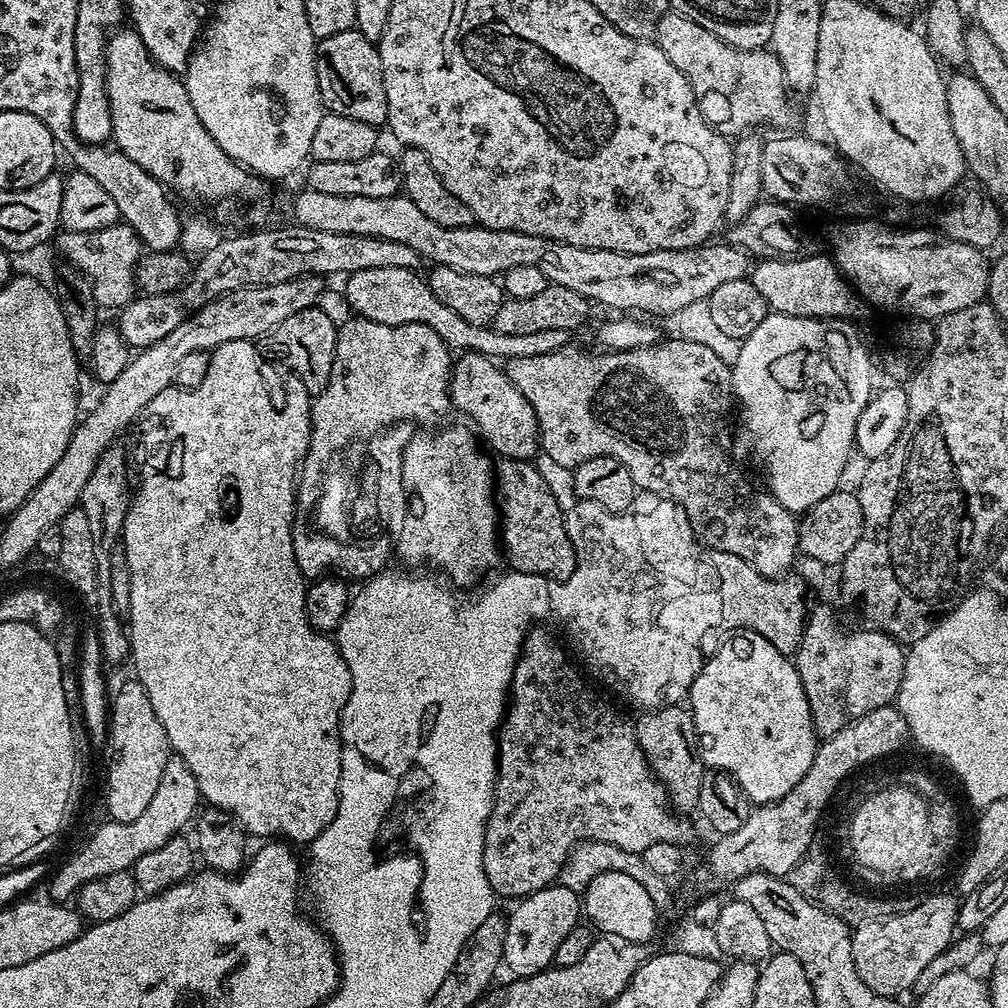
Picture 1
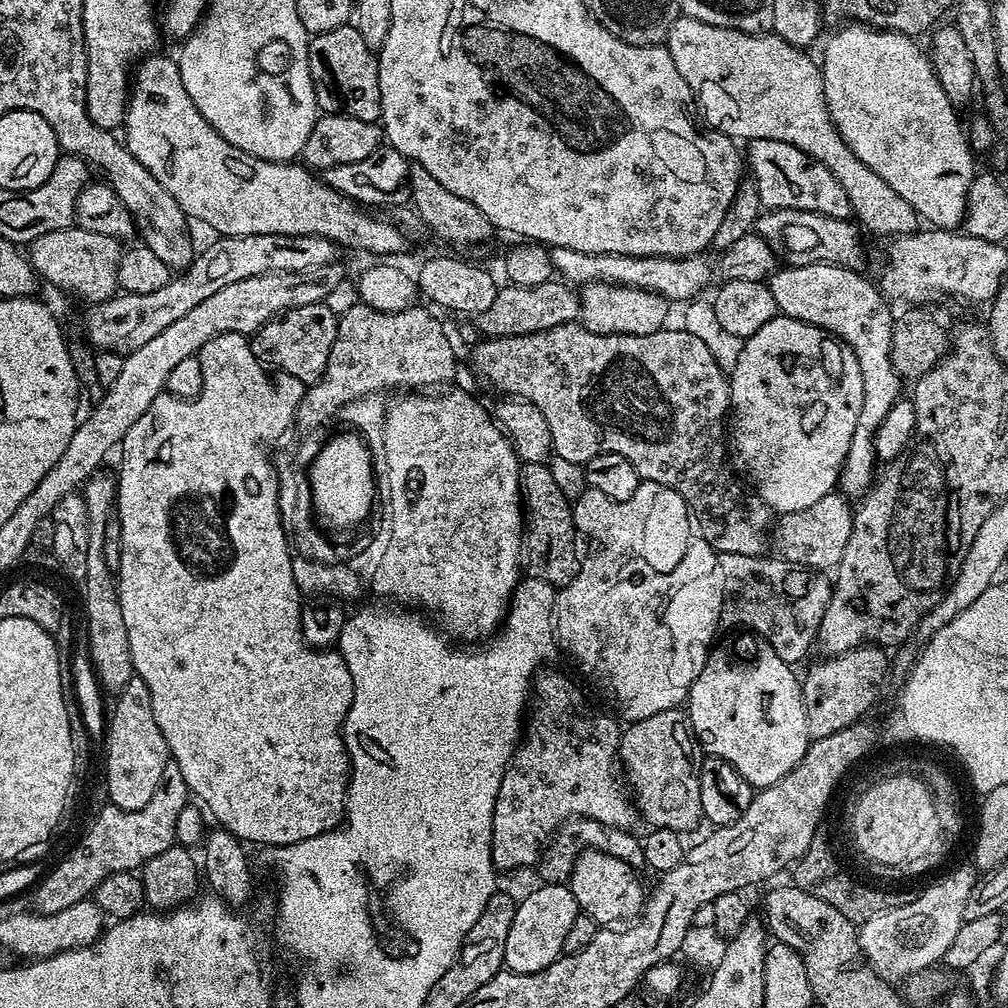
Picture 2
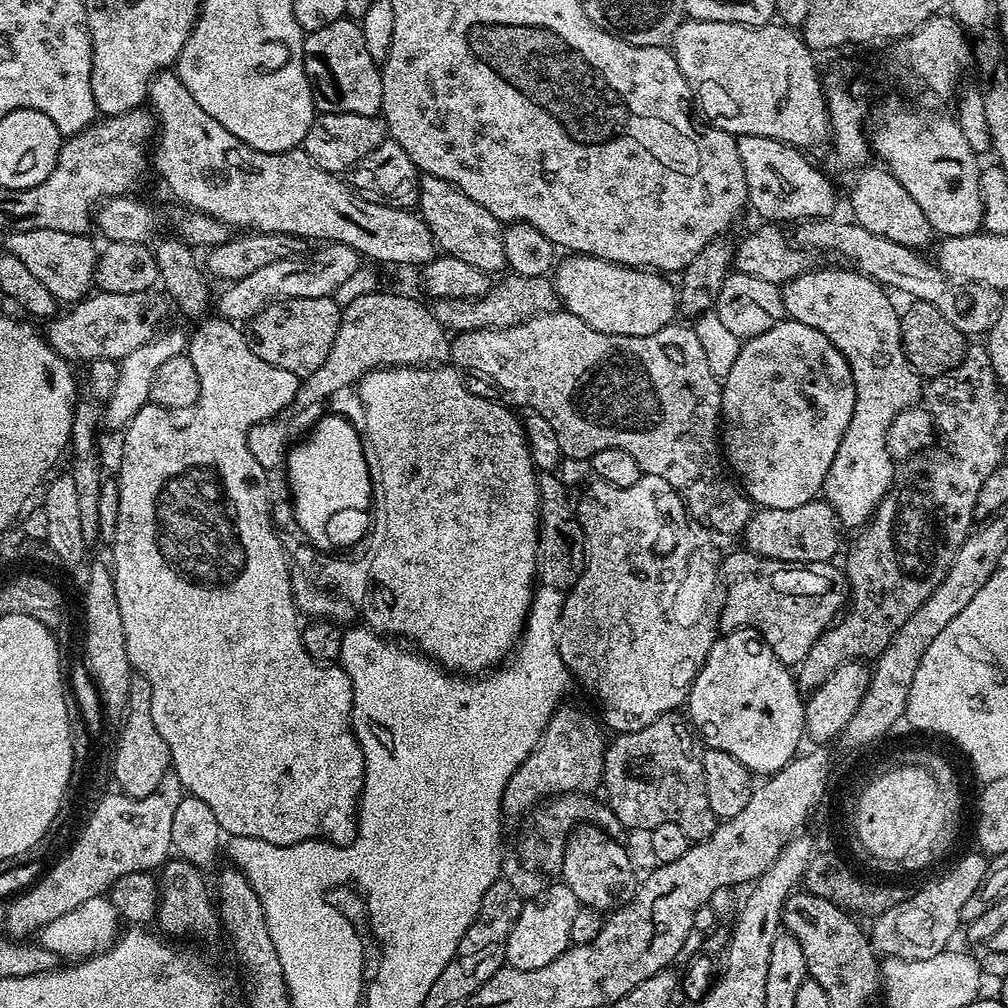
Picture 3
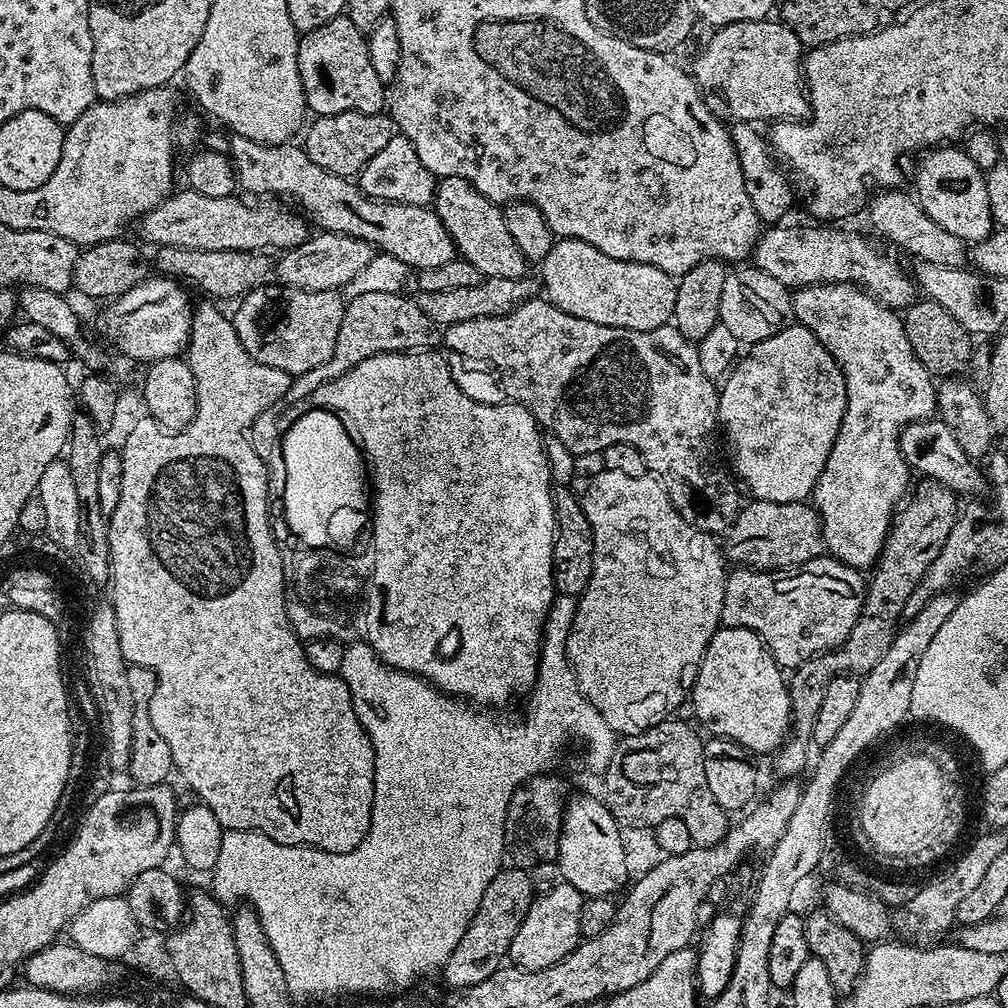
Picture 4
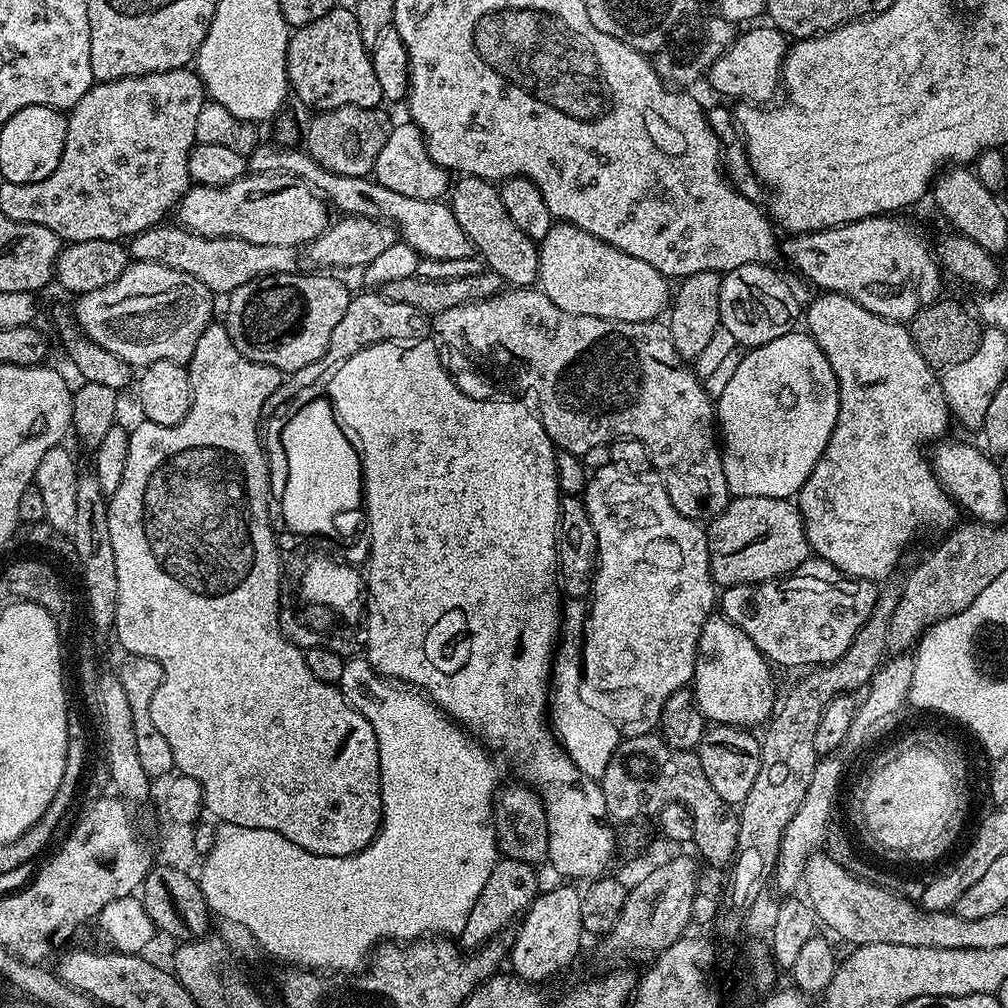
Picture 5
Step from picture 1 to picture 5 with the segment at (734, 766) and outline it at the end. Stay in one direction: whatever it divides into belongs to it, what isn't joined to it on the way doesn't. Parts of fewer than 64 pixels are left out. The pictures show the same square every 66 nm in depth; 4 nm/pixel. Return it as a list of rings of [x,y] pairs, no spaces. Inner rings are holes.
[[[713,615],[702,626],[702,634],[698,638],[696,669],[691,683],[691,687],[696,688],[695,707],[699,709],[704,720],[713,725],[733,724],[735,728],[749,730],[755,729],[755,724],[767,725],[774,715],[774,705],[778,700],[778,692],[776,696],[776,688],[772,685],[771,670],[773,671],[770,661],[756,649],[754,642],[750,642],[750,638],[746,638],[746,634],[742,634],[742,630],[738,630],[738,626],[725,620],[723,615]]]

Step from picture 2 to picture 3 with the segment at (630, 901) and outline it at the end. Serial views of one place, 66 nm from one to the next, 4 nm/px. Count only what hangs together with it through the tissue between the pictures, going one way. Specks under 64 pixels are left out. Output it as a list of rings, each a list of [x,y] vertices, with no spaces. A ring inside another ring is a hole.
[[[595,823],[580,824],[568,834],[568,845],[564,847],[564,861],[559,870],[562,883],[574,890],[574,898],[585,908],[595,908],[601,914],[611,913],[625,905],[634,895],[638,875],[632,869],[632,860],[621,841],[609,836]]]

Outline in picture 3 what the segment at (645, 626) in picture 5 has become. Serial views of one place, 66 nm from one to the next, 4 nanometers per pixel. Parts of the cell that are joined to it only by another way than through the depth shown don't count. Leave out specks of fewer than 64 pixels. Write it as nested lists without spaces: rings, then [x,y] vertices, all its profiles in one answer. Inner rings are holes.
[[[641,475],[640,480],[634,482],[634,486],[625,488],[610,486],[604,480],[593,479],[580,493],[582,494],[580,500],[578,496],[576,515],[580,517],[580,525],[584,531],[586,563],[582,578],[578,578],[578,582],[568,589],[564,598],[564,609],[556,631],[558,654],[562,654],[562,662],[572,673],[575,683],[579,687],[581,684],[586,691],[596,695],[596,700],[600,703],[601,710],[604,711],[603,723],[609,729],[612,727],[613,733],[642,730],[642,726],[650,726],[650,722],[654,722],[660,716],[675,713],[679,709],[676,707],[679,704],[681,707],[687,701],[688,692],[696,680],[696,675],[702,670],[712,649],[712,644],[718,638],[720,606],[724,595],[724,581],[720,574],[718,552],[713,544],[694,527],[687,508],[680,501],[680,495],[672,489],[670,482],[666,482],[662,478]]]

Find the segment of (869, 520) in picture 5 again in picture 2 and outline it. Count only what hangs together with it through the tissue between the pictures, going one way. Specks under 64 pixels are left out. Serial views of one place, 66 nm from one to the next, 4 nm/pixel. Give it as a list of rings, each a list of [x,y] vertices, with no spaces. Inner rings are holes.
[[[811,264],[810,266],[780,266],[768,277],[766,283],[774,294],[779,315],[789,316],[830,332],[837,340],[847,344],[858,358],[862,370],[862,410],[858,414],[858,426],[854,426],[854,438],[850,438],[850,450],[840,467],[839,491],[849,498],[863,497],[874,483],[876,458],[876,428],[886,418],[890,406],[901,399],[902,381],[892,365],[893,305],[875,283],[872,284],[855,268],[843,268],[837,264]]]

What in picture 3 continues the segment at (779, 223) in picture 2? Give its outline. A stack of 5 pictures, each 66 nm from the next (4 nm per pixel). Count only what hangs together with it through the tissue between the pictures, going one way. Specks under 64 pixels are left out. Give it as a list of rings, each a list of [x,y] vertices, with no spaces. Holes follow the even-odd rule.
[[[836,219],[799,221],[795,225],[795,243],[809,249],[833,248],[834,251],[841,252],[855,271],[868,276],[885,289],[897,288],[912,300],[930,302],[930,306],[934,306],[934,310],[938,310],[938,314],[942,314],[942,318],[951,322],[965,337],[983,337],[990,330],[990,326],[994,326],[994,318],[998,318],[1002,299],[1001,293],[995,288],[955,279],[941,270],[939,263],[932,261],[931,264],[917,249],[898,246],[898,242],[890,242],[890,238],[881,238],[879,234],[870,234],[870,230],[847,219]]]

